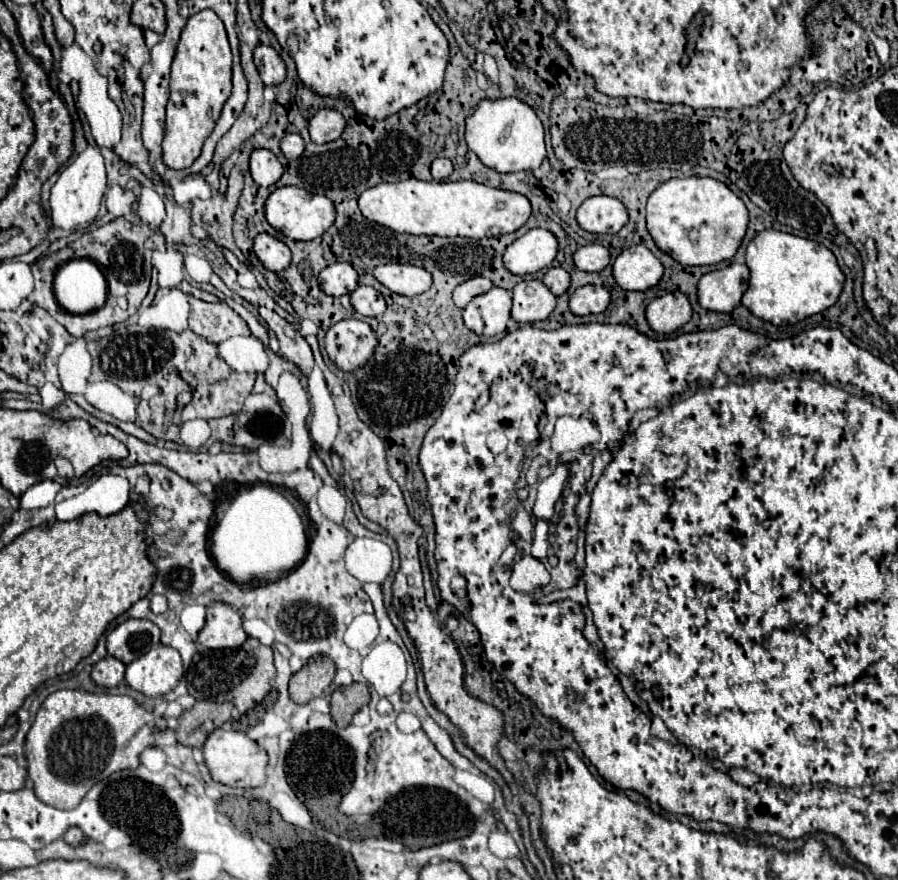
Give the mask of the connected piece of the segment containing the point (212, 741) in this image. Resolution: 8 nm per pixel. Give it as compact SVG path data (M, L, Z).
M223 724L218 730L214 730L208 736L202 750L204 750L206 766L216 782L238 788L258 788L266 782L266 768L268 768L266 750L258 742L248 738L244 732L232 729L231 724Z

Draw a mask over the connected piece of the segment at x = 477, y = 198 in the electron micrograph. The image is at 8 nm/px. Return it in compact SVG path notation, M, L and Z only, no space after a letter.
M408 178L398 184L378 184L360 194L358 206L362 214L394 232L428 234L428 236L498 236L516 232L532 214L530 200L518 192L492 188L474 180L460 182L424 182Z

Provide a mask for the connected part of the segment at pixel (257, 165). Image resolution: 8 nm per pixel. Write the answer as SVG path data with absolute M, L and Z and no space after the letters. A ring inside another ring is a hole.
M258 148L250 156L250 172L256 184L268 188L282 176L282 164L278 162L276 154L268 148Z

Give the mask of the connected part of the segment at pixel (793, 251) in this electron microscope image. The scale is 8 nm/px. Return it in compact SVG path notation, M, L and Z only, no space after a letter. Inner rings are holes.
M764 230L748 244L746 264L750 268L750 282L742 296L742 304L754 316L776 326L802 322L830 308L844 288L844 272L830 248L778 230Z

